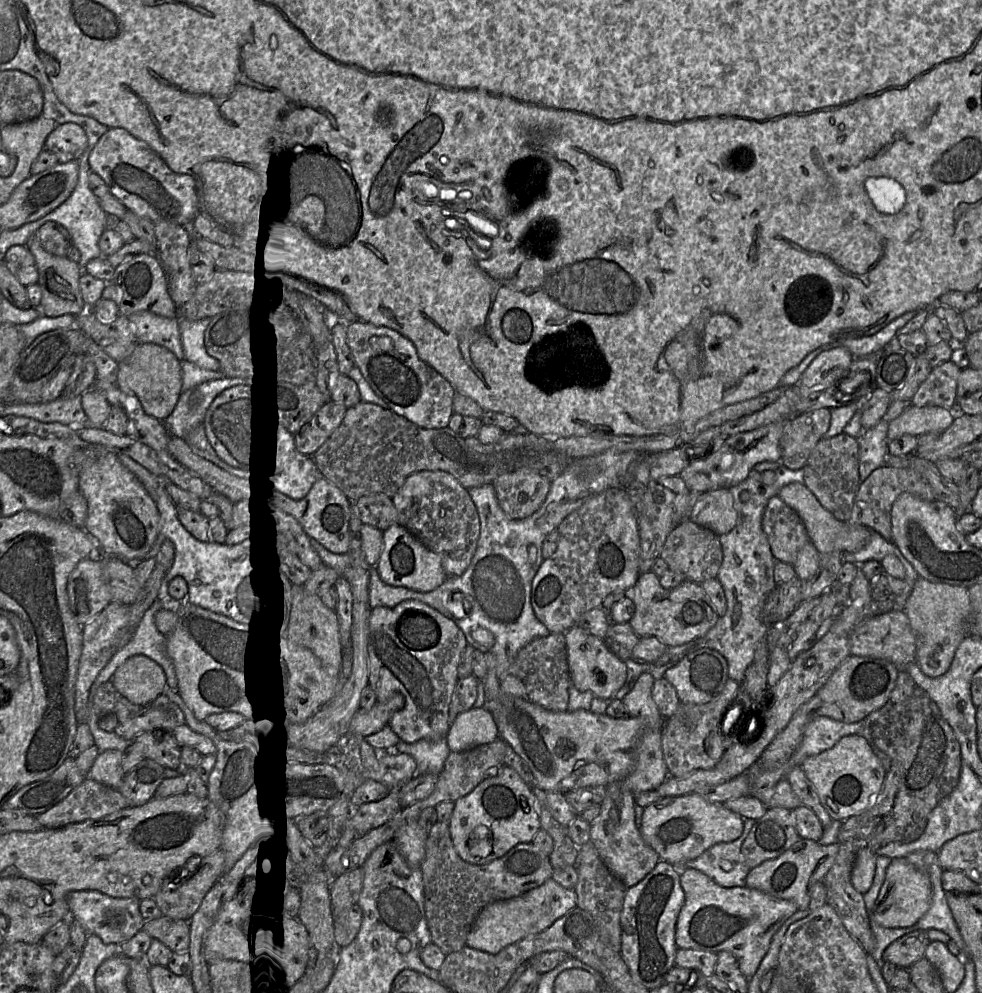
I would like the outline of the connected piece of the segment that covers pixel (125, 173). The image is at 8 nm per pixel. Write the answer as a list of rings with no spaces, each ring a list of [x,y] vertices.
[[[109,128],[94,146],[90,169],[109,187],[109,192],[127,210],[152,222],[166,221],[185,226],[198,214],[196,184],[192,176],[176,174],[144,141],[123,128]]]

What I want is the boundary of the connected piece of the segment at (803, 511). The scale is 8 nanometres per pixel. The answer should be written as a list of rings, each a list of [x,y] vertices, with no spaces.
[[[794,482],[785,485],[778,492],[778,497],[799,515],[807,530],[809,541],[820,554],[833,551],[854,553],[861,550],[871,538],[871,530],[867,527],[837,520],[804,484]]]

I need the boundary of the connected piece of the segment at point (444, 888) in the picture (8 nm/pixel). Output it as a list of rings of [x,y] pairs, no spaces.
[[[437,821],[428,830],[425,858],[420,866],[424,910],[432,942],[445,955],[466,946],[467,936],[481,910],[496,901],[520,896],[551,878],[554,868],[533,843],[521,843],[487,864],[471,864],[458,855],[447,824]]]

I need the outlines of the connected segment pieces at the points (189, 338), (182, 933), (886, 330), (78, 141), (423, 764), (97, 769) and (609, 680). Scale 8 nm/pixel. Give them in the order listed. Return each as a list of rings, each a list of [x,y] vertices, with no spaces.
[[[178,318],[184,360],[200,368],[220,372],[219,362],[208,355],[204,346],[204,333],[210,319],[190,321]]]
[[[161,916],[152,921],[145,921],[142,931],[152,940],[164,944],[173,953],[187,953],[189,950],[190,931],[186,921]]]
[[[913,310],[903,314],[873,335],[849,337],[836,342],[846,347],[854,357],[869,356],[883,350],[895,338],[898,330],[904,327],[919,311]]]
[[[75,123],[57,124],[53,131],[47,136],[45,149],[52,152],[59,162],[78,161],[88,144],[85,130]]]
[[[446,738],[438,740],[421,739],[414,743],[400,740],[395,748],[398,752],[407,753],[414,758],[416,761],[415,775],[439,775],[451,752]]]
[[[106,750],[97,756],[88,777],[106,786],[118,789],[125,773],[122,770],[122,755],[119,750]]]
[[[579,625],[565,632],[567,659],[571,680],[581,692],[589,691],[600,699],[611,699],[623,687],[627,679],[625,660],[617,657],[603,638],[596,637]]]

